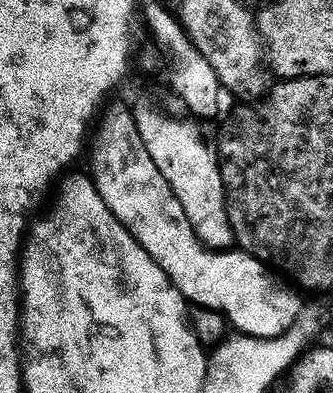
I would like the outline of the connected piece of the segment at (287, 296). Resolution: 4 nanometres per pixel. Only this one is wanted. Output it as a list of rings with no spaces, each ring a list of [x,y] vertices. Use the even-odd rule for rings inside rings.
[[[129,106],[109,107],[105,108],[106,116],[104,111],[97,120],[92,135],[92,178],[100,197],[104,197],[104,205],[112,209],[114,216],[125,225],[128,233],[132,233],[148,257],[164,269],[183,299],[191,304],[211,307],[211,312],[221,313],[227,324],[243,335],[272,338],[284,334],[303,314],[302,299],[297,295],[299,292],[279,278],[263,260],[249,255],[247,251],[211,250],[202,243],[169,182],[152,161],[152,154],[145,149],[133,110]]]

